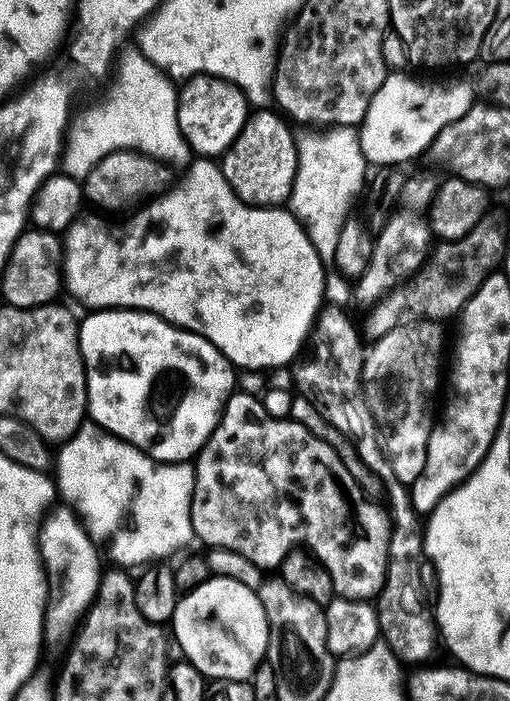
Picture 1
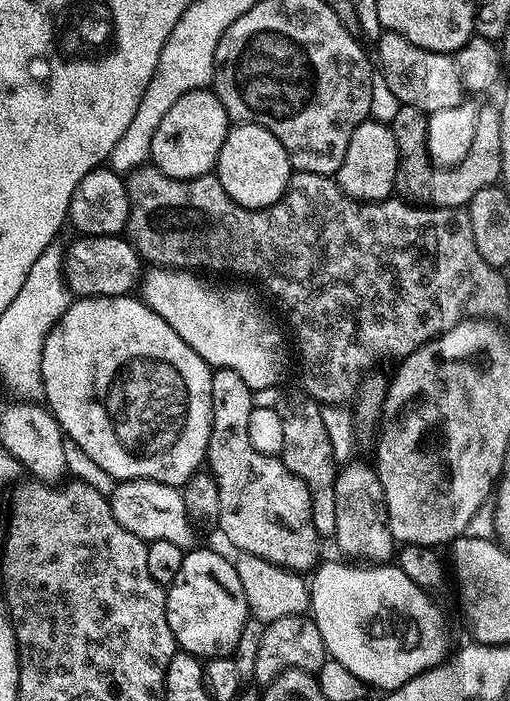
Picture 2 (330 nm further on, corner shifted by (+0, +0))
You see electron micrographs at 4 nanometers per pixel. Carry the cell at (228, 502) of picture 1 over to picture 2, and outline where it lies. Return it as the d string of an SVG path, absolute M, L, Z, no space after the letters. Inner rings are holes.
M217 368L212 373L212 381L210 382L210 402L212 403L212 433L210 434L210 442L208 443L208 454L206 457L206 468L211 473L214 482L218 486L219 501L221 502L220 519L218 528L224 531L224 536L233 544L236 552L249 552L258 558L266 558L266 562L277 564L283 568L288 568L292 572L308 574L317 567L320 556L320 544L322 544L321 536L316 532L314 526L314 518L312 517L312 499L310 498L310 490L306 486L306 482L302 482L302 478L298 478L287 468L280 456L267 456L258 450L254 450L254 446L250 446L248 441L248 416L251 414L252 392L246 386L246 382L242 382L242 378L238 378L238 374L234 374L234 370L229 368Z

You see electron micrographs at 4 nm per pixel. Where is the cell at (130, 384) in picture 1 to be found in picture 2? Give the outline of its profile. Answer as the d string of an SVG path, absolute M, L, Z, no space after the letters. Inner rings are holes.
M135 295L126 296L85 296L73 299L72 305L62 314L60 322L53 326L46 338L43 350L44 400L46 407L60 424L65 437L73 445L77 444L102 471L113 476L113 481L121 480L153 480L173 486L183 486L197 472L201 471L208 454L208 443L212 433L212 403L210 402L210 382L213 369L200 355L154 310L150 310L143 299Z

